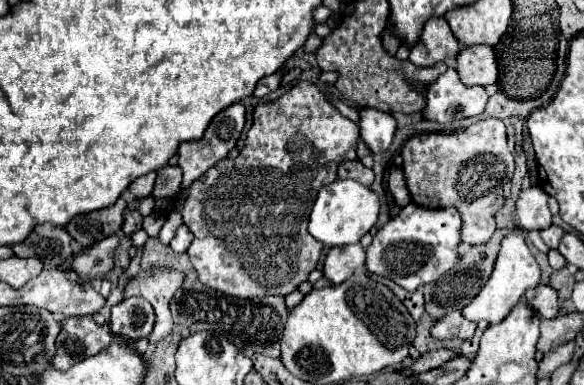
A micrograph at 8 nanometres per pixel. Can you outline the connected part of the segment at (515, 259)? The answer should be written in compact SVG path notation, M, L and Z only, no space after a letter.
M513 233L513 235L507 235L501 243L501 251L497 255L497 261L495 261L495 269L489 277L489 281L485 283L485 287L479 291L479 295L475 295L471 299L471 303L461 311L465 319L473 321L473 323L479 323L479 321L487 321L487 323L501 323L505 319L505 315L511 311L513 303L517 303L523 293L535 285L539 285L539 265L535 261L535 257L531 255L525 239L521 233Z

